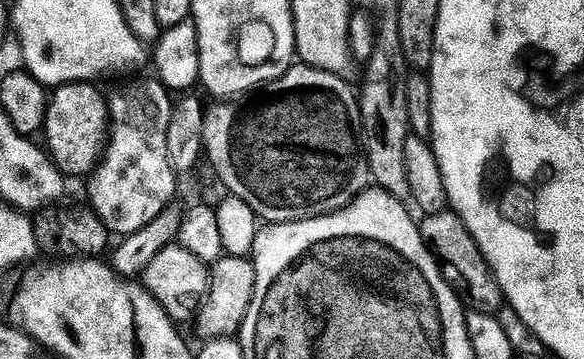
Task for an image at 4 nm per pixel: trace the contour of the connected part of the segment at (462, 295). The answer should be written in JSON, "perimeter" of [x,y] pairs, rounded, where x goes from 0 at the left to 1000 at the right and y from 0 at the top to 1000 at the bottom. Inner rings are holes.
{"perimeter":[[[760,596],[726,610],[721,624],[726,674],[748,716],[757,744],[757,763],[779,805],[788,836],[801,861],[824,869],[832,880],[853,883],[854,855],[863,855],[861,805],[846,774],[841,744],[820,694],[820,677],[810,652],[793,627],[793,616],[777,596]]]}

